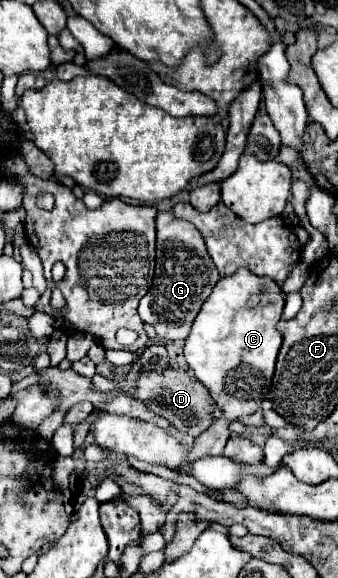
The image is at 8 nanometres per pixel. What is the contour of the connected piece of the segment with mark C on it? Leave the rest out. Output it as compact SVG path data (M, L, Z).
M237 269L233 275L217 281L215 289L197 313L185 341L185 361L193 369L195 377L209 389L225 417L215 421L209 431L195 439L191 451L195 457L203 457L203 453L223 453L231 435L227 429L229 421L251 415L261 407L281 349L281 333L275 325L281 319L283 307L285 293L273 279L259 277L249 269Z

